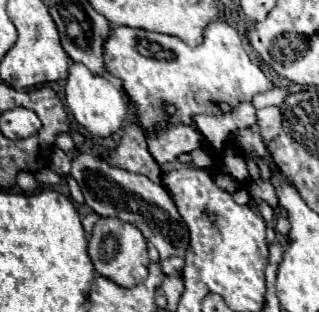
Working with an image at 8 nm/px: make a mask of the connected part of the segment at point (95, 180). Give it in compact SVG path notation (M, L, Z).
M80 154L72 160L70 176L80 184L86 204L96 214L116 216L124 222L136 224L144 232L144 236L156 246L156 250L160 252L160 260L166 260L170 256L178 256L178 258L186 256L186 250L190 246L188 226L180 216L174 200L168 196L168 192L160 184L154 184L142 174L112 168L104 160L94 158L90 154Z

